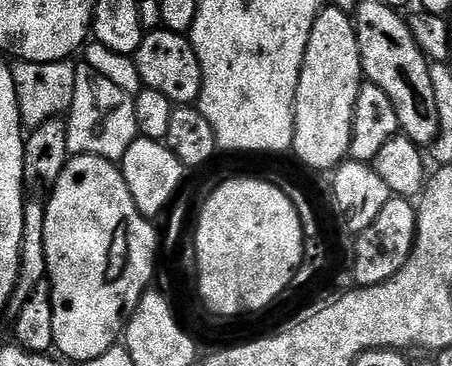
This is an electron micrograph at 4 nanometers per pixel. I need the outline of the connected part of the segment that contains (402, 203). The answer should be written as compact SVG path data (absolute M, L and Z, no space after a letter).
M390 198L384 205L384 209L380 209L380 217L376 217L376 221L368 225L368 229L357 232L358 244L354 247L354 268L352 268L355 284L359 287L371 287L396 277L396 273L404 269L417 236L417 206L408 199Z

